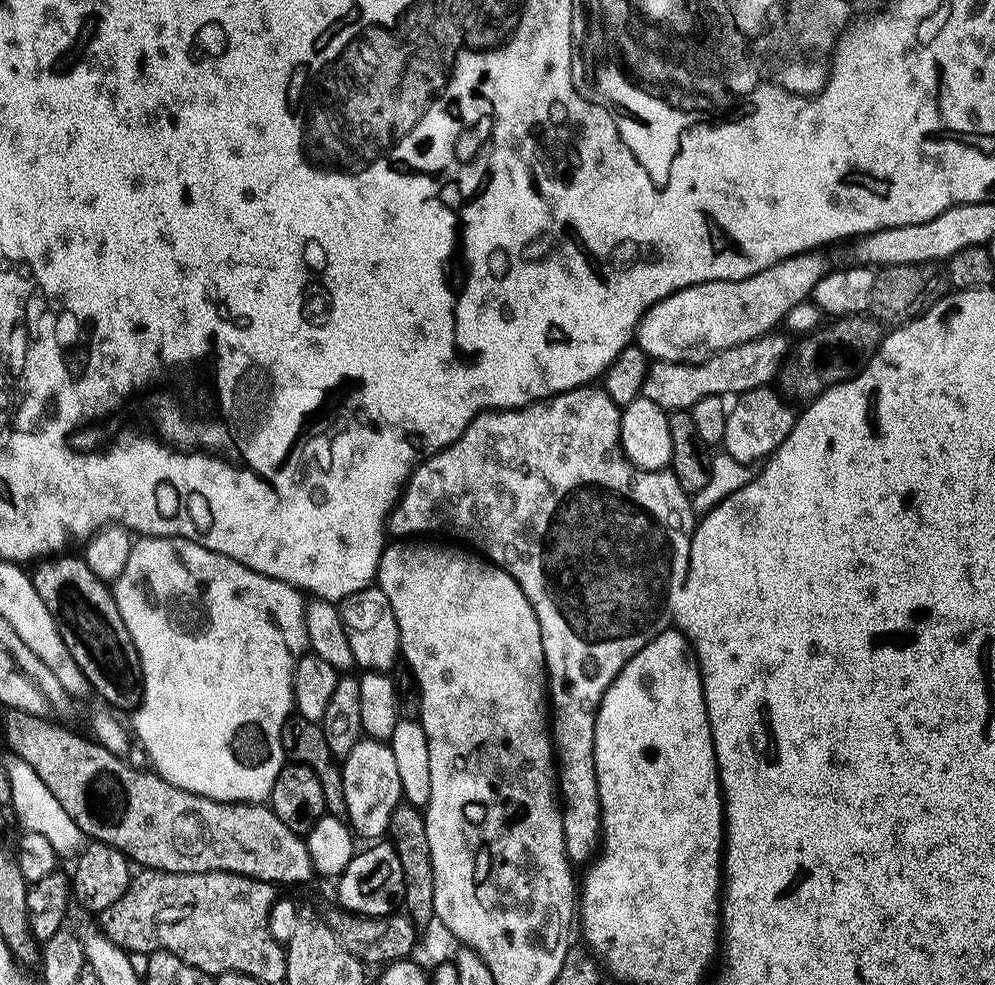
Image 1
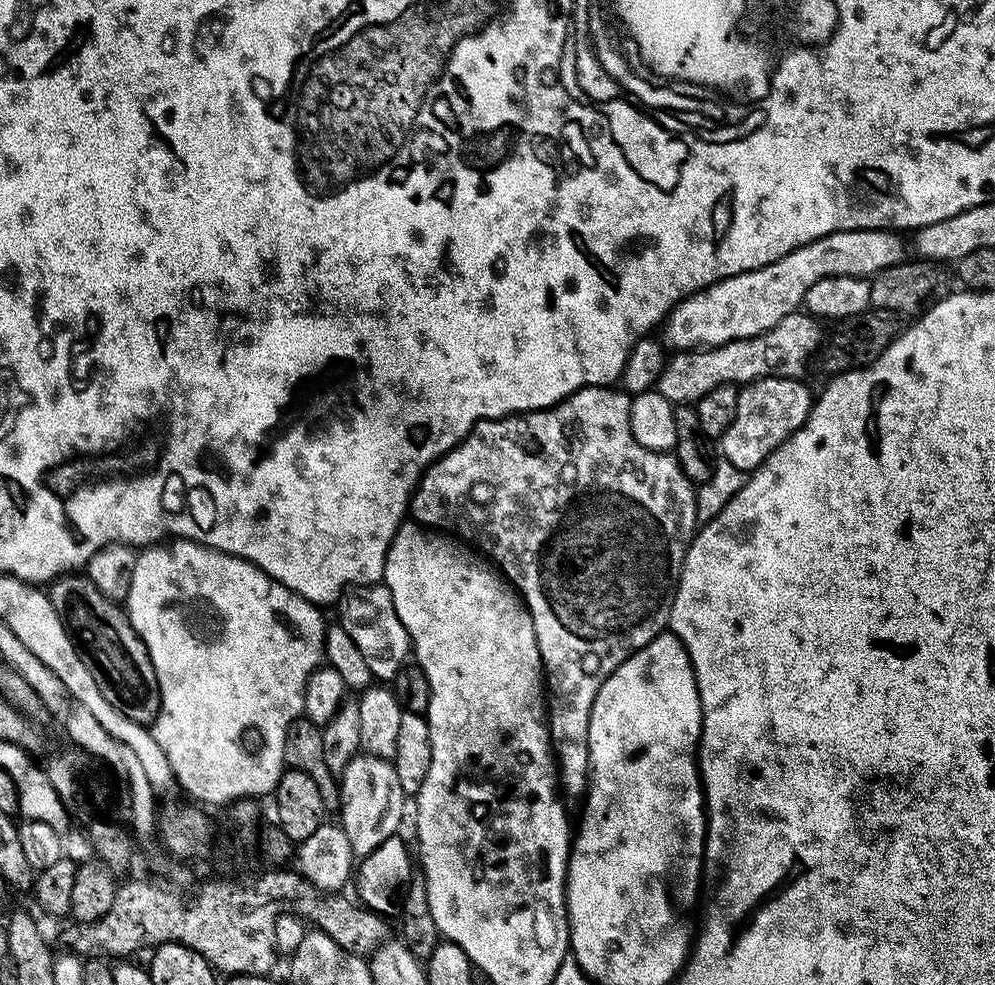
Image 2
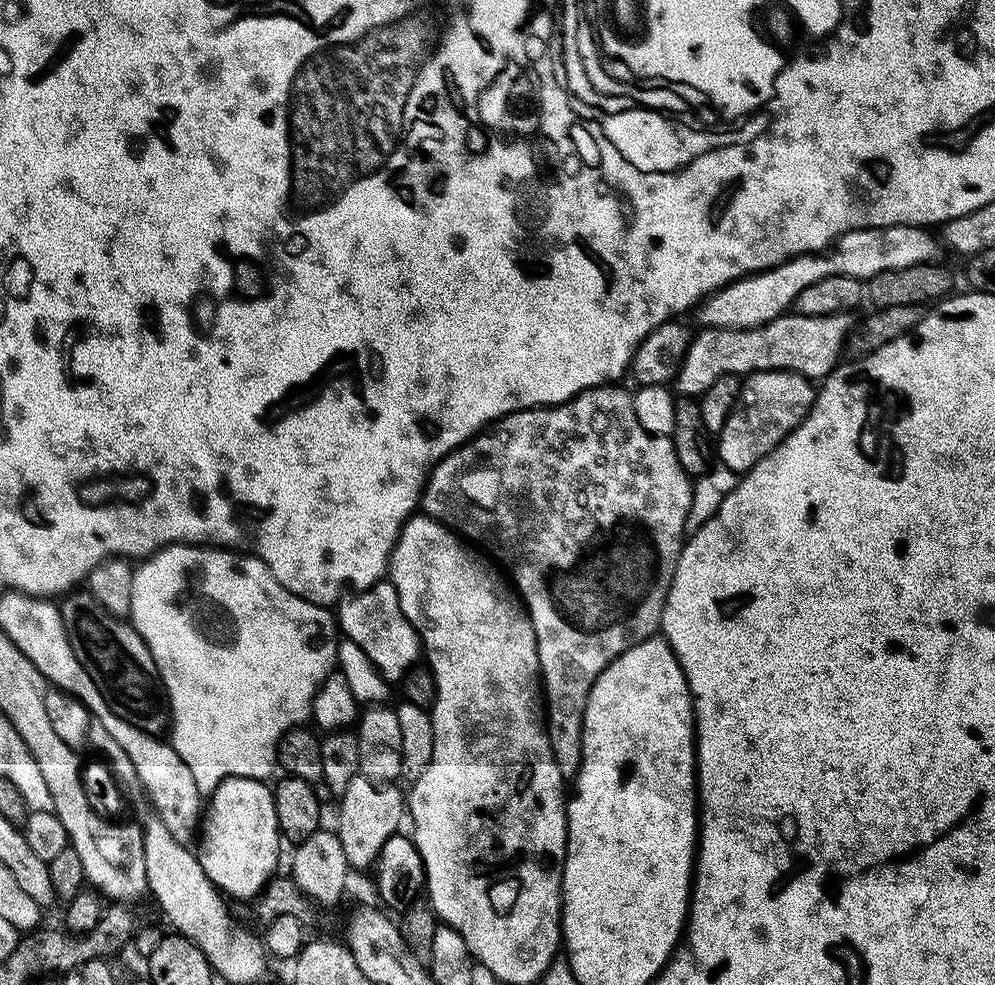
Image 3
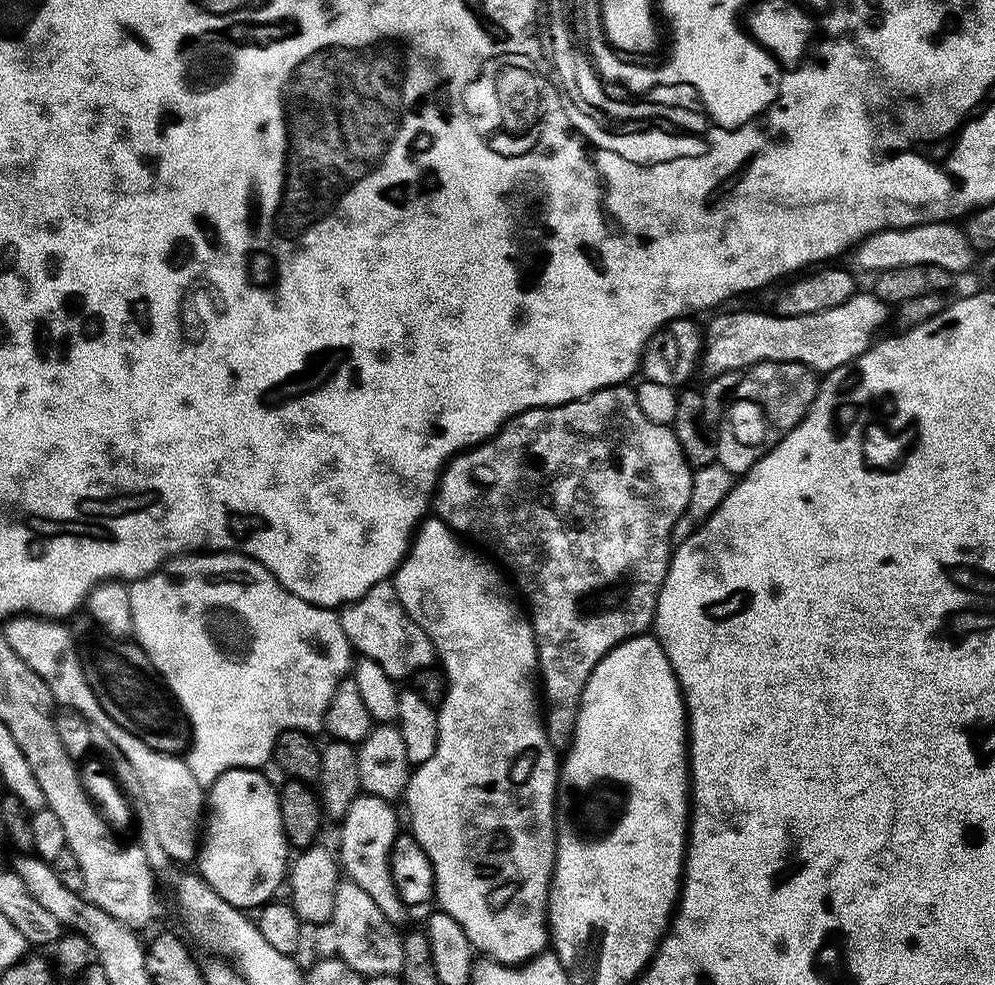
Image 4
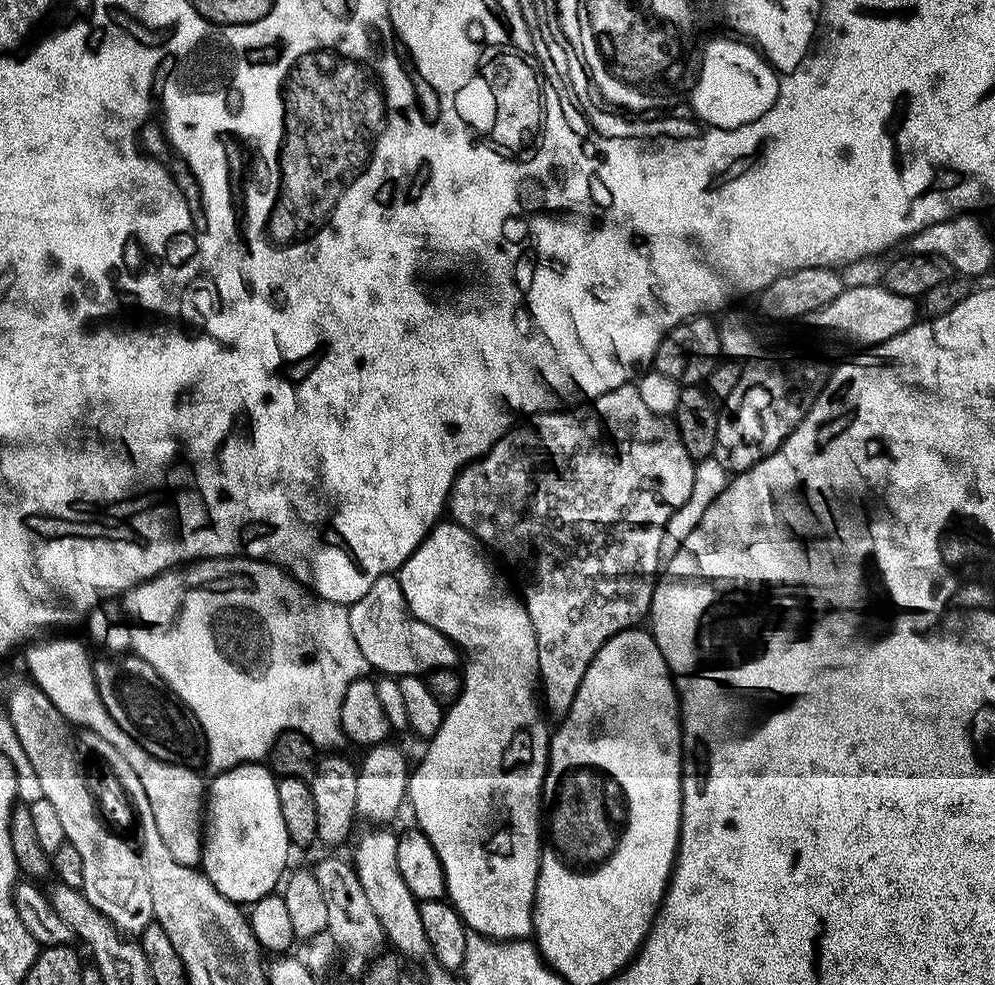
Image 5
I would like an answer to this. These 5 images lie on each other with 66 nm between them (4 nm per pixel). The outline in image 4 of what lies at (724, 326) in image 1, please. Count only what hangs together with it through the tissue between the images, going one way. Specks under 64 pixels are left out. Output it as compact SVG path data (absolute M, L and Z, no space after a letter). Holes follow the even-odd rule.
M937 222L934 224L916 224L913 228L887 228L881 232L870 234L861 240L854 249L856 264L864 272L875 274L894 270L898 266L942 266L942 270L959 274L959 272L973 271L974 246L968 241L967 231L959 228L956 222Z

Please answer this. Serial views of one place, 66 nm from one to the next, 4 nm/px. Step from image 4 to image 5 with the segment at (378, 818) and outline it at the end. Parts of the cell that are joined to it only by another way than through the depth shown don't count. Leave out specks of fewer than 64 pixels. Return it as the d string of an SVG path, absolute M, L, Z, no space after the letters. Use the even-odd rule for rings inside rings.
M376 826L372 832L364 832L360 836L360 841L356 844L356 853L350 856L351 863L358 874L358 882L362 882L362 890L366 890L366 899L370 901L370 907L374 910L374 915L378 918L378 922L382 922L382 930L384 931L387 943L401 957L409 956L412 960L420 960L423 956L429 955L428 943L426 942L426 930L422 930L422 914L420 913L420 905L416 896L402 879L402 870L398 870L398 836L394 831L384 826Z

